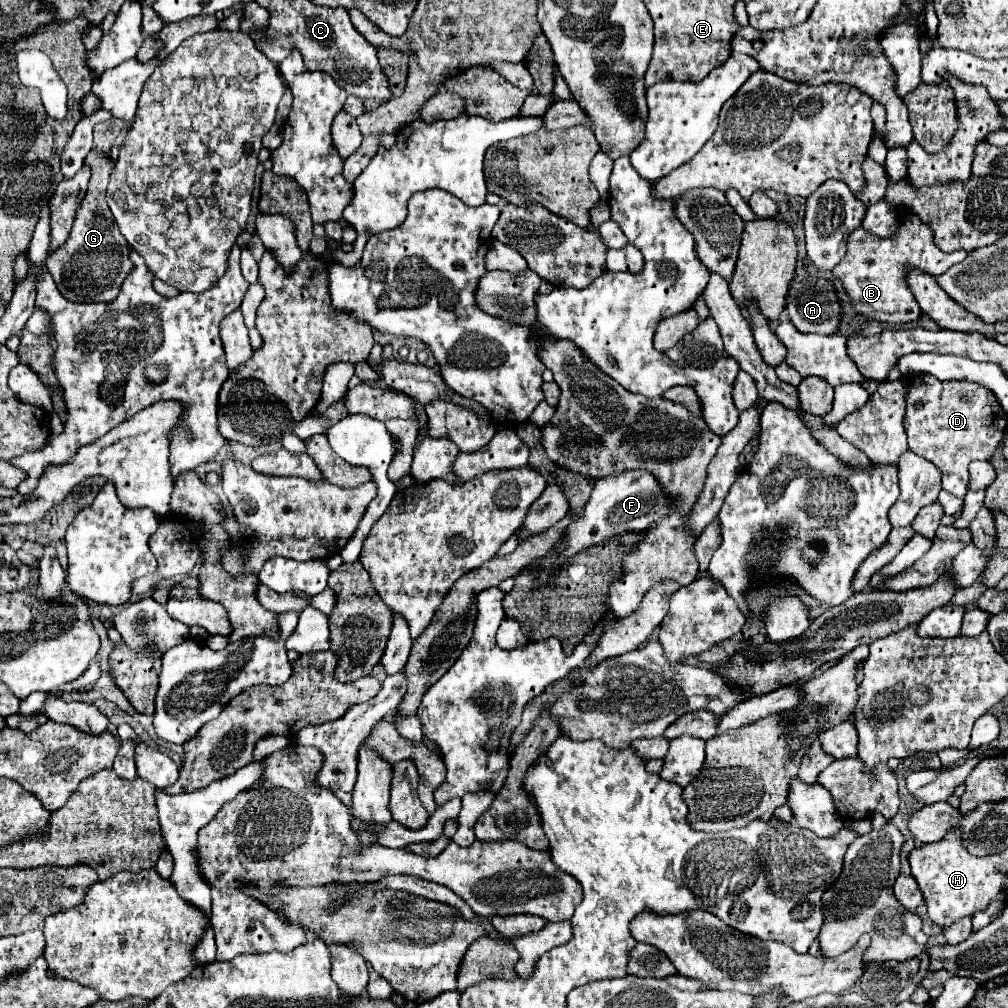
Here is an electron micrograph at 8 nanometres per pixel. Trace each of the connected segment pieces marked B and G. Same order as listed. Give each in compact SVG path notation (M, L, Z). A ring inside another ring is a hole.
M905 210L901 216L901 228L895 236L891 236L891 240L883 240L862 226L852 231L847 238L847 254L833 268L833 276L843 284L857 314L865 316L867 320L877 320L889 328L903 328L921 318L921 308L905 284L905 266L921 268L933 276L939 276L965 258L965 250L951 254L941 252L933 242L931 228L921 224L913 212Z
M91 150L85 158L85 164L91 168L91 180L83 200L77 206L73 228L69 232L69 238L49 254L45 266L53 276L59 292L67 300L109 304L117 298L123 280L133 270L133 262L129 258L131 248L129 242L121 236L107 206L107 182L113 172L113 158L105 152Z

